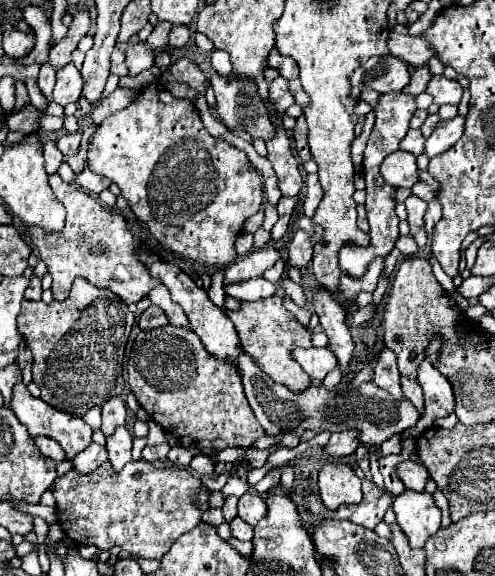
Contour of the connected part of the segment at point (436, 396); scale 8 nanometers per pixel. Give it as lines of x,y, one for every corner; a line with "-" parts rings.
422,361
418,367
418,383
424,391
426,415
420,417
414,427
404,431
402,437
414,437
416,439
420,433
424,433
426,429
432,427
434,419
454,413
454,407
456,407
456,399
454,399
450,381
428,361

